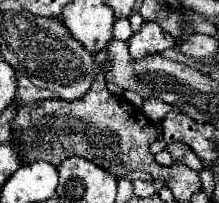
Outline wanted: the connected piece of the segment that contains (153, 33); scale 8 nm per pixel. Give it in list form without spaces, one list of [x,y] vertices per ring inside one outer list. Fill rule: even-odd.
[[[146,21],[142,23],[140,31],[128,39],[128,45],[130,45],[130,55],[140,59],[146,53],[162,53],[164,49],[174,47],[176,39],[168,35],[162,27],[158,27],[156,21]]]

